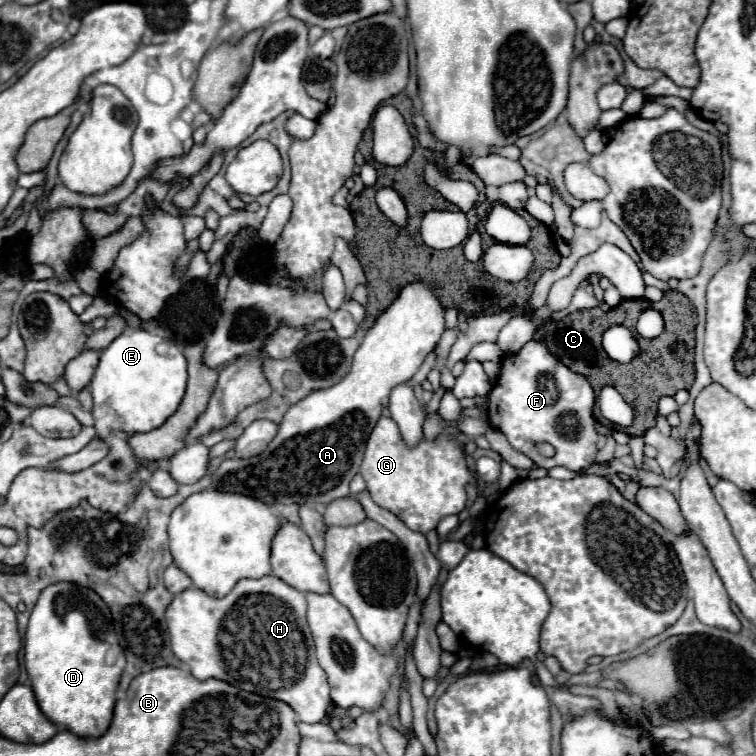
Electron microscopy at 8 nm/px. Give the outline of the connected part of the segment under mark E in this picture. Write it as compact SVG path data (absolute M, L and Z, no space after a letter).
M132 329L128 333L122 333L120 337L116 337L102 353L100 353L100 363L96 367L96 373L92 377L90 383L90 393L94 399L94 409L92 409L92 417L98 423L106 423L112 431L124 431L128 435L134 433L148 433L156 427L160 427L180 405L184 391L186 391L186 357L182 355L182 351L162 339L160 335L146 331L146 329Z

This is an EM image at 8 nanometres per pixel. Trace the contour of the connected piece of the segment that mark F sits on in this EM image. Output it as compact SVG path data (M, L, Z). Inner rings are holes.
M538 341L526 343L516 355L504 355L500 377L488 393L490 425L502 431L516 451L544 469L562 465L578 473L594 463L598 433L592 407L594 391L590 383L554 359L544 343ZM538 441L552 443L556 455L550 459L542 457L536 449Z

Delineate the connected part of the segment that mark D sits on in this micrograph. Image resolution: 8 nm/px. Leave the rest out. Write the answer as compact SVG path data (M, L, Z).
M56 583L40 593L40 599L32 609L24 637L24 665L40 711L54 725L62 725L66 727L66 731L72 731L74 735L86 739L98 739L100 735L104 735L104 731L108 731L118 681L126 665L126 659L122 647L118 645L110 611L92 589L78 587L72 583Z

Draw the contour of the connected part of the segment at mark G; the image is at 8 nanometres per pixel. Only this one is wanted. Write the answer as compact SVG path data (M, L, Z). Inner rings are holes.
M380 417L370 433L360 475L364 477L372 499L380 507L392 511L408 529L418 533L436 529L442 517L460 513L466 505L466 483L470 481L470 471L462 447L446 435L438 435L436 441L422 439L414 449L410 449L404 445L400 431L390 417Z

